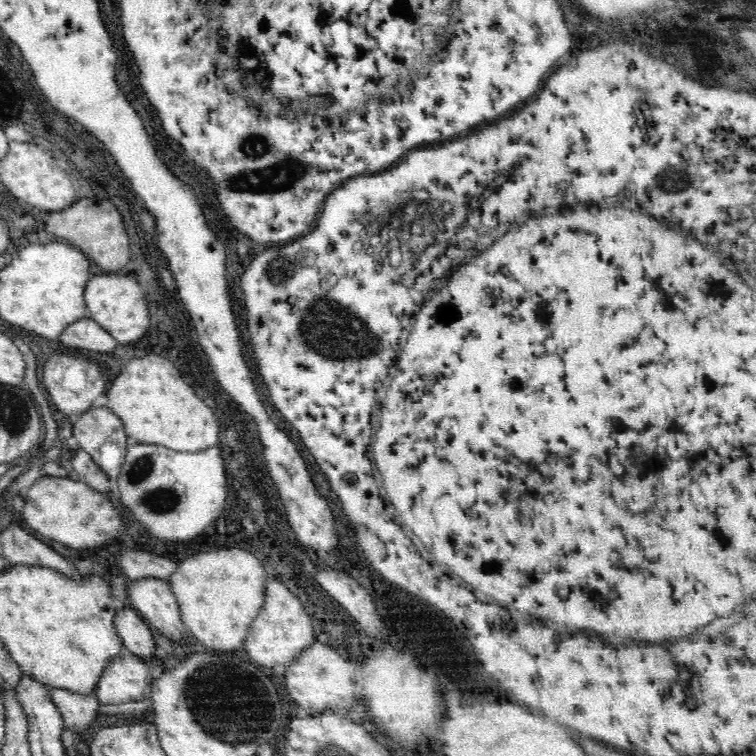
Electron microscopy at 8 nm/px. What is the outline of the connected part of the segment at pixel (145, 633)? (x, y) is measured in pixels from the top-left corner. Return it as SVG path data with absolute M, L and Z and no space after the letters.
M120 609L116 614L116 629L124 639L126 648L133 654L144 660L155 658L156 640L152 635L152 629L136 609Z

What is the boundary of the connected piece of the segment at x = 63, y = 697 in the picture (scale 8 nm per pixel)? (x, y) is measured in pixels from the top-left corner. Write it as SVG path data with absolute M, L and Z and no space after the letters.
M52 687L52 696L55 697L56 705L62 711L68 729L86 733L92 728L101 705L96 695L72 694L69 690Z

